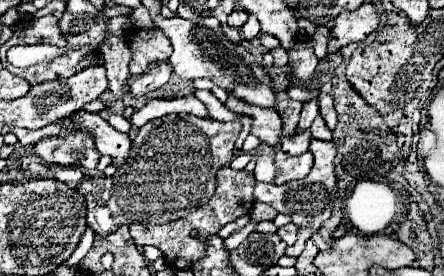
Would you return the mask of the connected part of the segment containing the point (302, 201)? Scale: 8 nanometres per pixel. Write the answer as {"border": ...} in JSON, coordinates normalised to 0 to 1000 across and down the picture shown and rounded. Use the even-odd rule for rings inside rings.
{"border":[[[703,507],[698,522],[698,551],[707,565],[707,601],[703,623],[685,645],[685,652],[667,652],[667,659],[649,659],[640,674],[622,674],[622,667],[595,667],[595,659],[577,659],[572,681],[572,732],[595,732],[617,746],[626,768],[649,775],[658,790],[658,804],[671,819],[671,862],[667,884],[644,899],[640,920],[671,935],[685,906],[689,870],[716,841],[716,826],[725,819],[730,797],[743,790],[748,768],[748,739],[757,725],[757,630],[752,630],[752,565],[757,565],[757,529],[752,514],[730,514],[730,507]]]}

